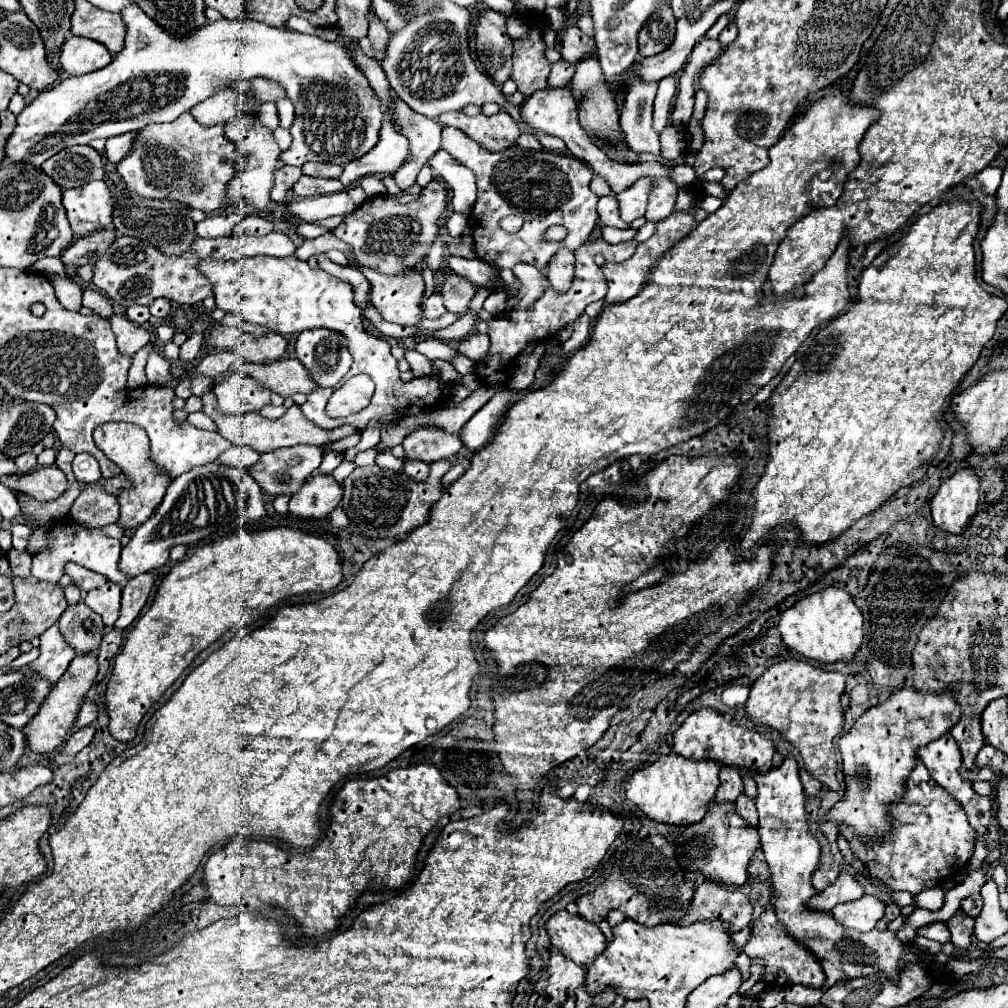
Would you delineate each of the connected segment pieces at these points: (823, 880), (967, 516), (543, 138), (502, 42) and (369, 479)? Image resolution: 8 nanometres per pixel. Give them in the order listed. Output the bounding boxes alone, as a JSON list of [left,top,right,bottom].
[[813,870,837,890],[929,468,979,534],[531,132,567,154],[475,10,513,84],[341,454,461,538]]

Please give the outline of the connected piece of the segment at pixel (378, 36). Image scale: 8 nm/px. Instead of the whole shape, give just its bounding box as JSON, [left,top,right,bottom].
[369,12,389,60]

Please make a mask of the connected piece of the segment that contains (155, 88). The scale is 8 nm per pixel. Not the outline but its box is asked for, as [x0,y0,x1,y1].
[5,4,383,168]

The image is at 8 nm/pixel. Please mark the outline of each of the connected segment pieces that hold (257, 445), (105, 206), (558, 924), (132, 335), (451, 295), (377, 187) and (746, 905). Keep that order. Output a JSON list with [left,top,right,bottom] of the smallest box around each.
[[201,390,357,452],[63,180,115,238],[545,908,607,966],[109,314,149,355],[441,276,477,314],[357,176,385,196],[677,882,753,932]]

